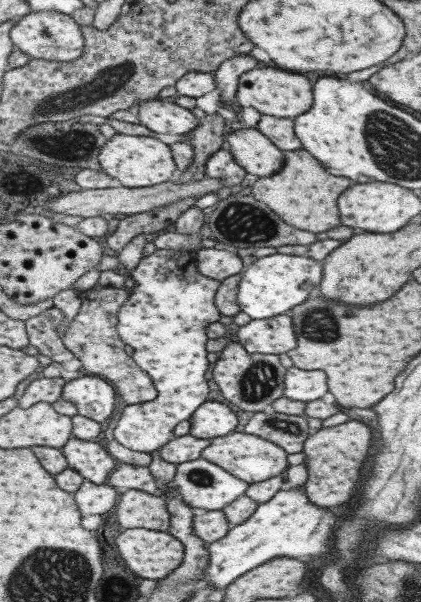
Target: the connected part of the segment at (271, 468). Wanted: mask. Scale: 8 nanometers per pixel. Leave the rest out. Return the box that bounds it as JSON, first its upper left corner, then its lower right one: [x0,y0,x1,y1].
[199,432,288,484]

